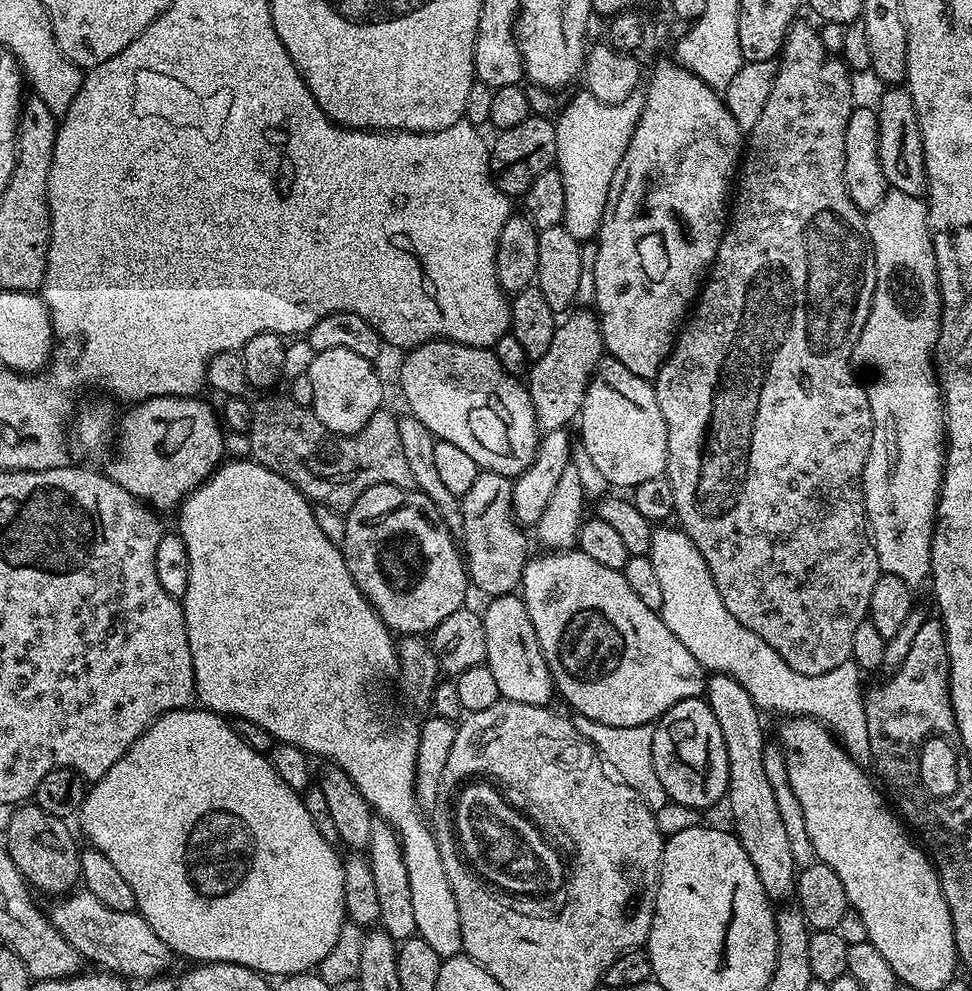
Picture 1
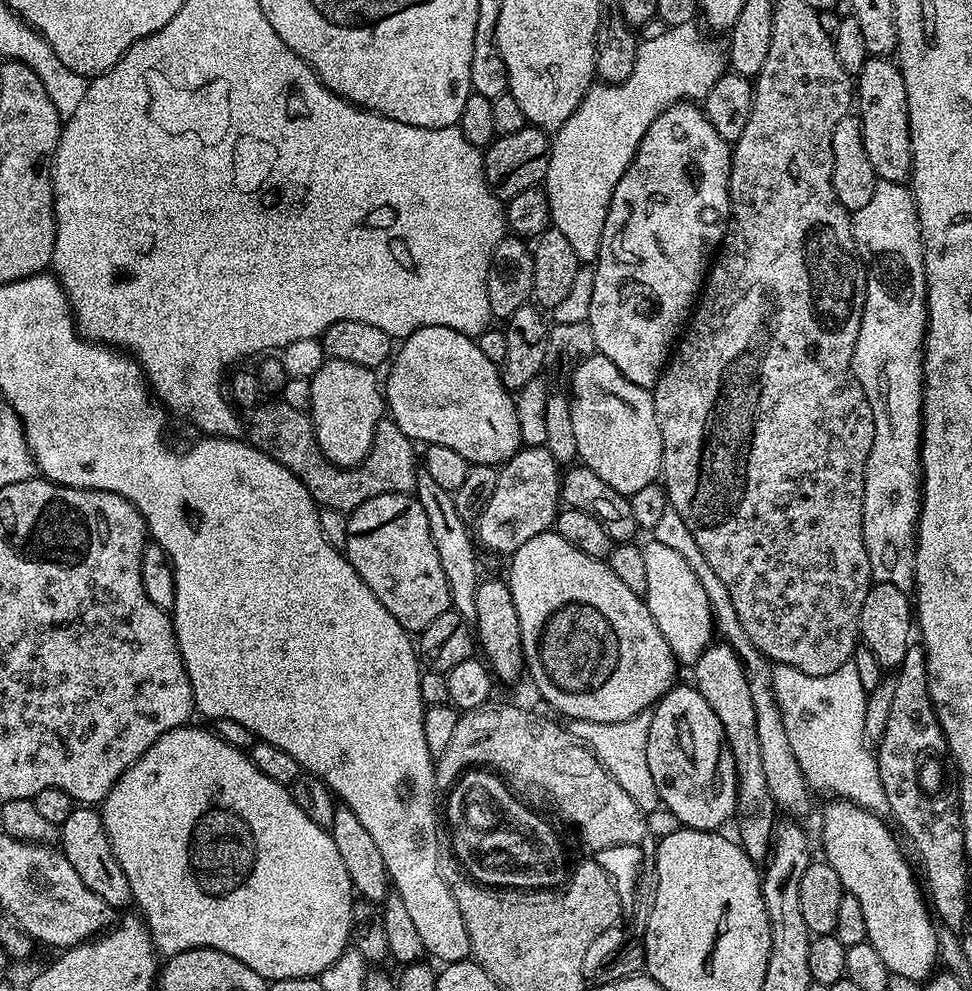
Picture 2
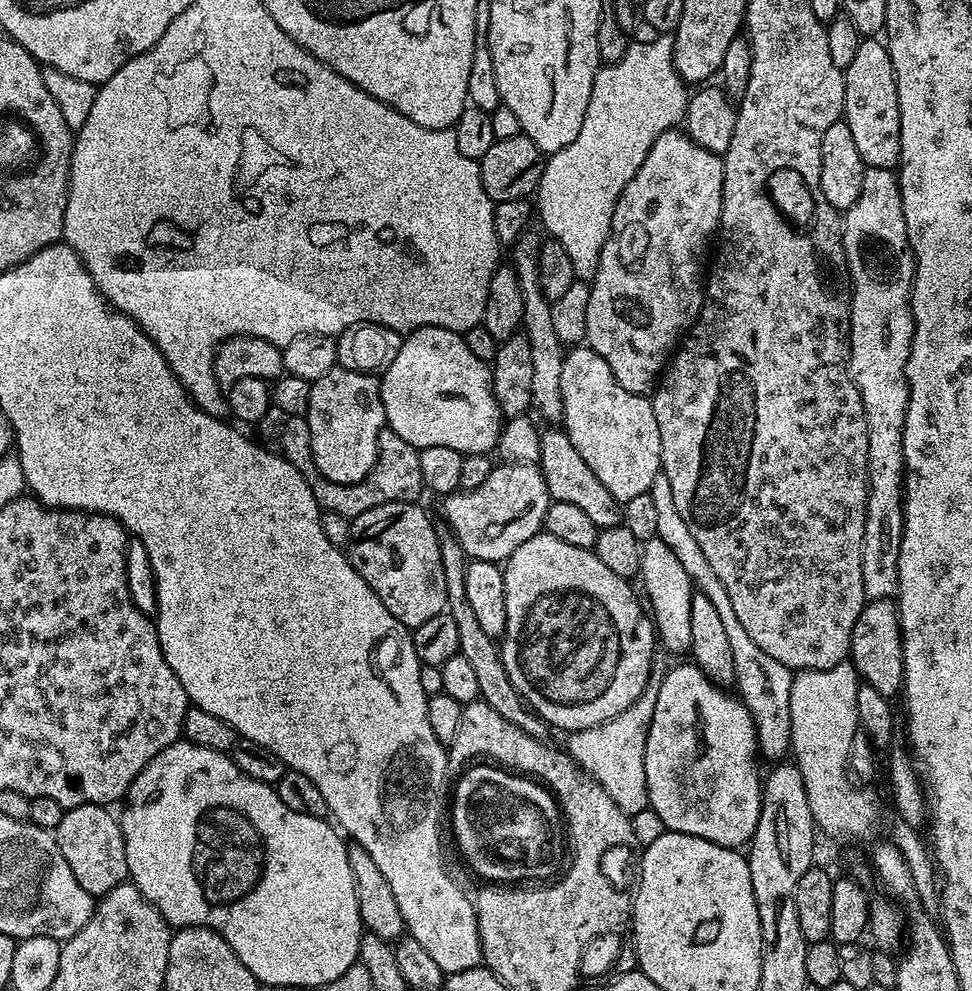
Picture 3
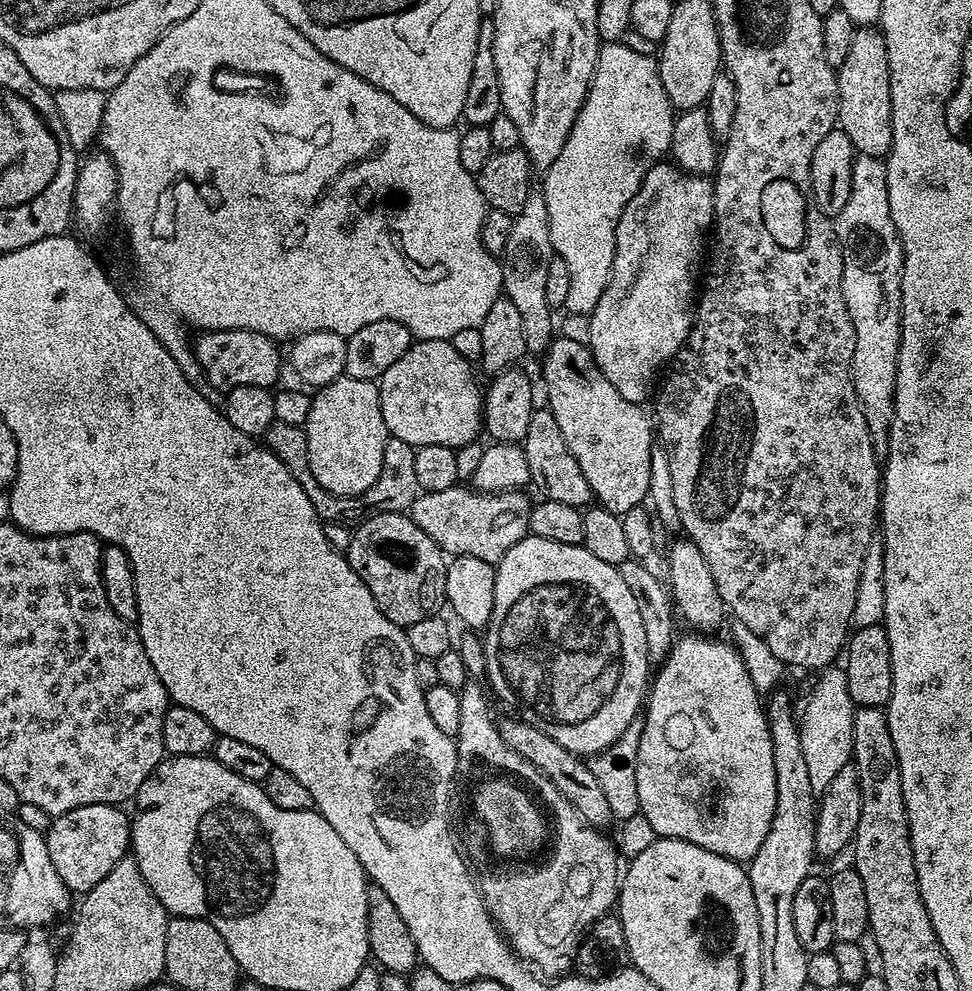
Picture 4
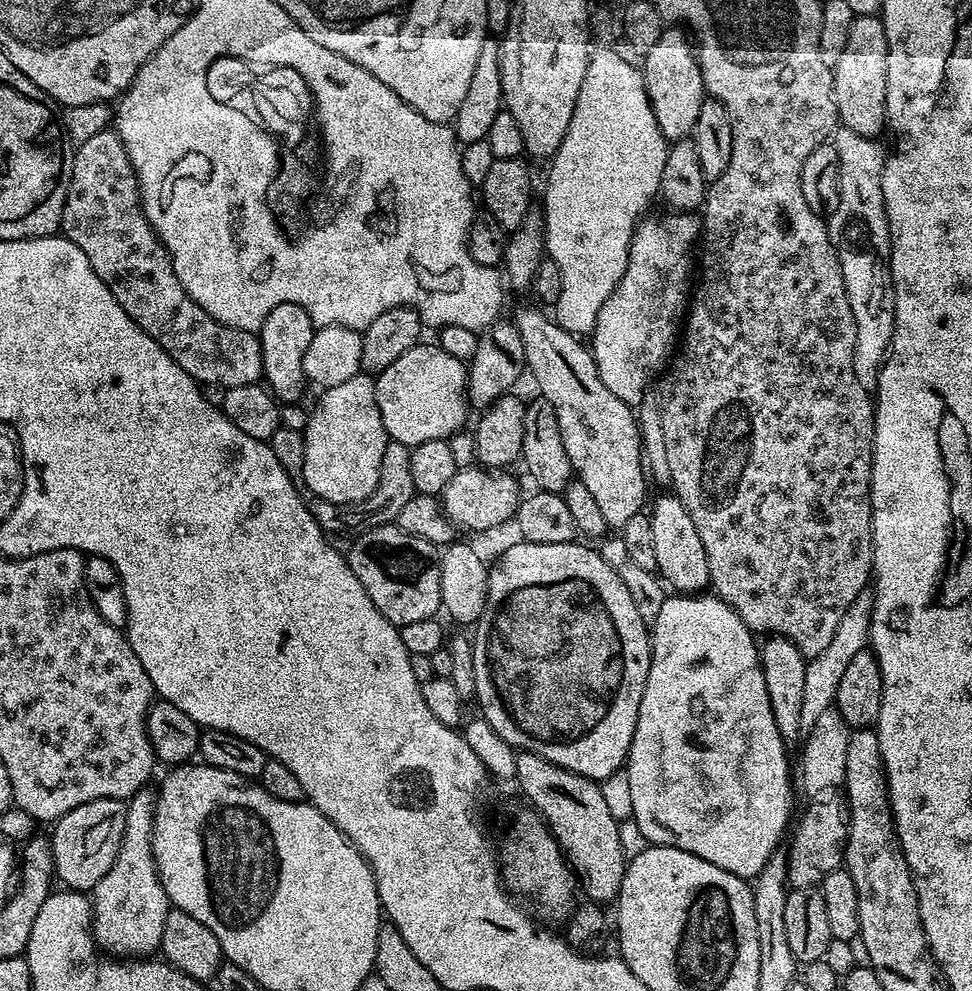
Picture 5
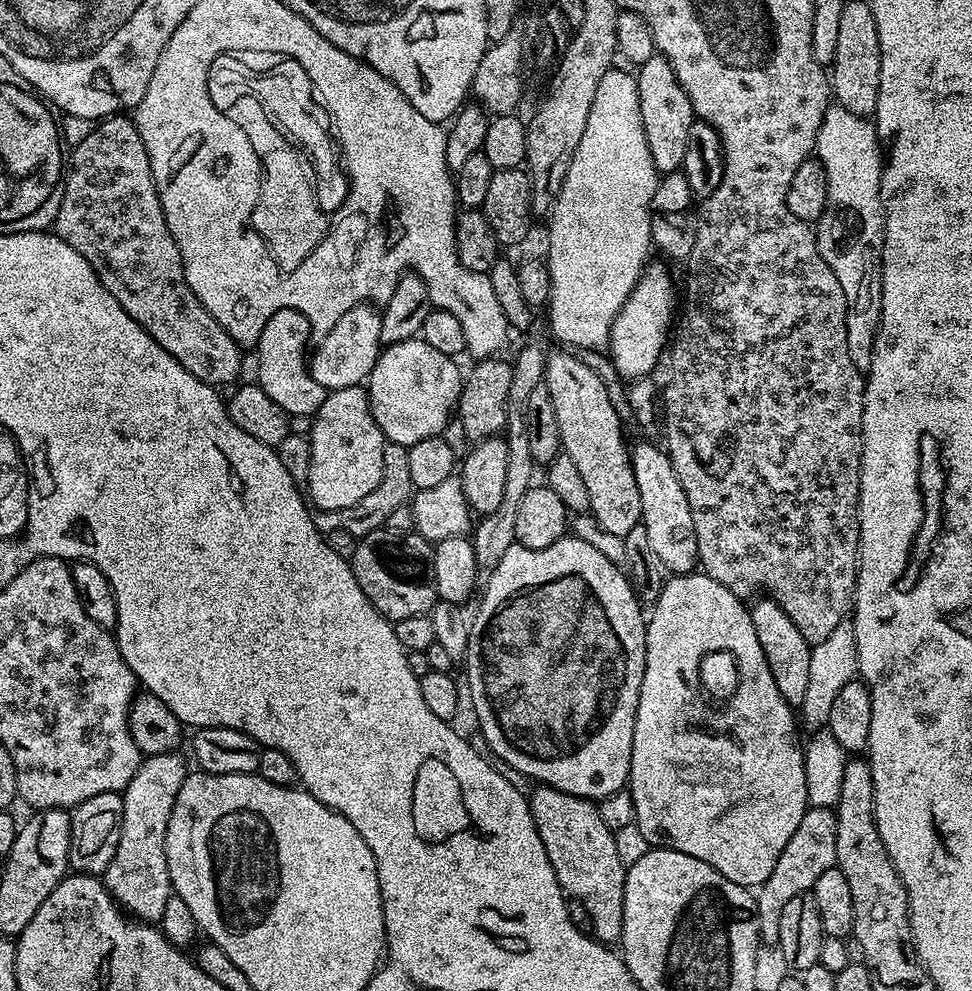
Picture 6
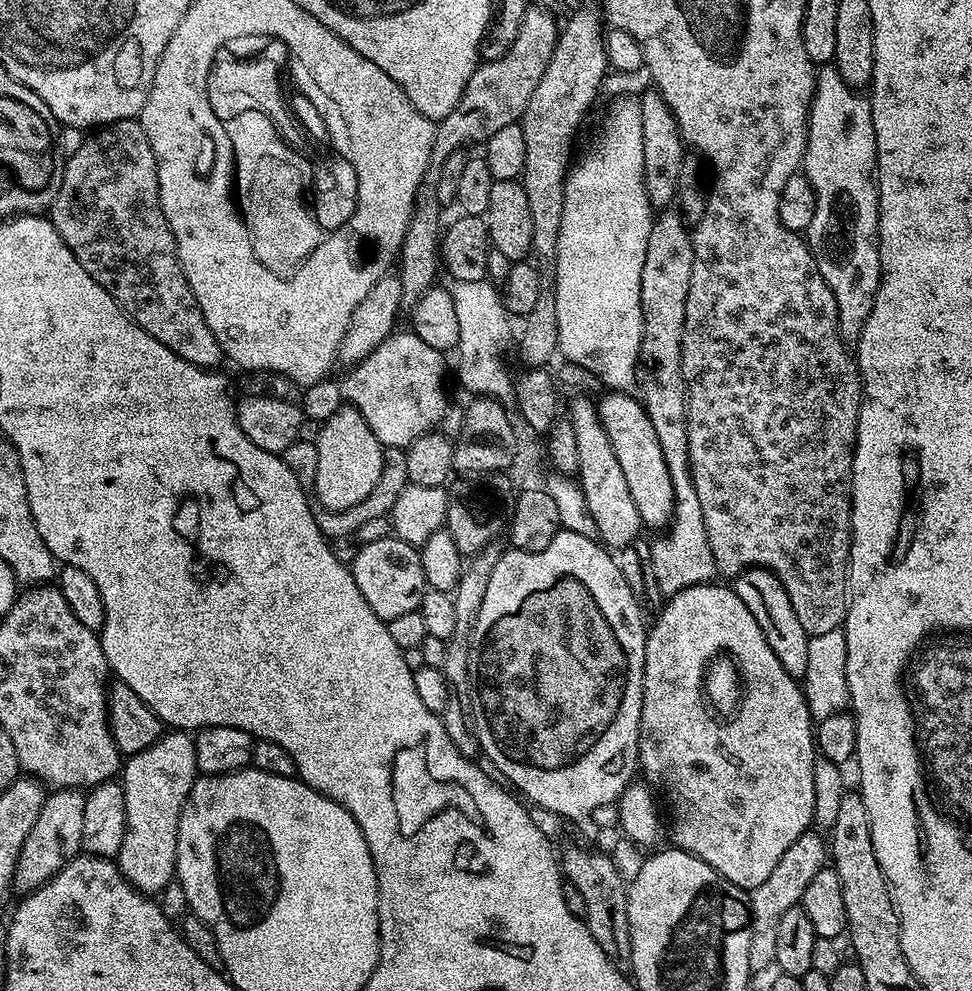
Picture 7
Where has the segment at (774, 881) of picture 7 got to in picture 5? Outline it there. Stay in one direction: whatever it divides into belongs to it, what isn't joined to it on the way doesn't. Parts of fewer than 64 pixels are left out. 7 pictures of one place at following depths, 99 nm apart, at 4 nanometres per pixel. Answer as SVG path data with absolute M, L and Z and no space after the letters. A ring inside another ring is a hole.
M839 791L824 792L815 802L808 802L804 813L800 816L800 822L795 823L794 831L791 833L792 845L786 848L788 857L788 882L792 886L819 886L834 870L841 868L844 862L844 847L848 841L848 802Z

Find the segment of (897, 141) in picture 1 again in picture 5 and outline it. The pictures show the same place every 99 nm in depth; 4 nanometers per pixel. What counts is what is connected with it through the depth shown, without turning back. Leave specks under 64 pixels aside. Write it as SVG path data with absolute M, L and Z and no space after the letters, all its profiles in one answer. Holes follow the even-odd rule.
M879 15L856 16L850 22L850 34L846 34L846 50L842 58L832 67L832 81L834 82L834 102L838 106L838 121L843 127L854 130L854 134L862 134L869 138L879 137L879 132L885 131L886 118L886 30Z

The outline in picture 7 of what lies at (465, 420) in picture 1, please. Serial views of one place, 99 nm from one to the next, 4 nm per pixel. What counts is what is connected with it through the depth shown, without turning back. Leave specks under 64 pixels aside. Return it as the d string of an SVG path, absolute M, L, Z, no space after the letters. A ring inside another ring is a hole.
M411 330L393 331L366 358L351 365L340 384L341 401L357 408L370 430L385 448L407 449L422 434L439 425L446 407L444 400L445 353L426 346Z

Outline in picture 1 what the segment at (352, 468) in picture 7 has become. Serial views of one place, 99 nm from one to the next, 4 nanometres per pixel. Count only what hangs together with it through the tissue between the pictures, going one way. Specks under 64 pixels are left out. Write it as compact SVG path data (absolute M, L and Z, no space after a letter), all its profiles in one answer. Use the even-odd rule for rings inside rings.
M340 346L316 354L307 374L314 389L311 409L326 430L338 436L353 436L363 430L375 412L381 411L384 384L376 373L376 366L373 361L362 358L362 354Z

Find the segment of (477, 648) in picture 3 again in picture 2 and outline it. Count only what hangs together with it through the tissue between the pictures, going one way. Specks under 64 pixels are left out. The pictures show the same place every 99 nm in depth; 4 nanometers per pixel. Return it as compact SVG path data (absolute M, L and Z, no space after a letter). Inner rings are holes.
M422 466L416 469L414 495L418 502L422 502L422 510L426 510L426 522L430 522L430 538L434 538L434 550L438 550L438 562L442 562L442 571L446 574L451 607L462 614L464 620L475 621L474 598L478 594L482 573L480 564L476 561L478 544L470 531L469 521L458 514L455 495L442 490L442 486L438 486L438 482L434 482L434 478L430 478L430 474Z

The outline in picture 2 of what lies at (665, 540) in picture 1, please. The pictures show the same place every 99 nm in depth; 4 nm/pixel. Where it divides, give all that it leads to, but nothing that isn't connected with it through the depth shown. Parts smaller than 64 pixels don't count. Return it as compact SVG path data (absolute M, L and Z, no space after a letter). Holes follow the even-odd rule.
M653 538L647 542L643 545L646 558L646 594L643 599L654 622L658 622L658 630L662 630L670 650L676 656L677 665L694 665L714 640L711 604L701 582L695 577L686 559L682 558L682 554L670 550L669 546L664 546ZM847 660L834 674L811 676L802 674L802 670L794 670L794 666L776 664L771 669L773 696L785 720L787 737L790 738L791 749L798 760L805 782L813 793L825 792L828 798L849 800L862 806L867 812L884 814L888 812L886 790L882 790L882 778L878 774L876 753L866 743L866 702L868 692L862 686L862 678L858 678L858 670L854 662Z

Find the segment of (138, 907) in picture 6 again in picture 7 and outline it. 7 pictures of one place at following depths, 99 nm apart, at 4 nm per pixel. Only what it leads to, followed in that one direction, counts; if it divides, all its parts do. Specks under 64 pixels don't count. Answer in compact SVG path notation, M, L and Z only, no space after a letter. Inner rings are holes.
M172 730L161 736L154 746L146 746L138 754L127 757L122 764L122 787L126 798L126 834L122 838L120 852L114 858L122 875L145 894L158 894L166 885L173 883L176 875L176 847L178 846L178 822L186 798L198 779L195 739L187 731Z

